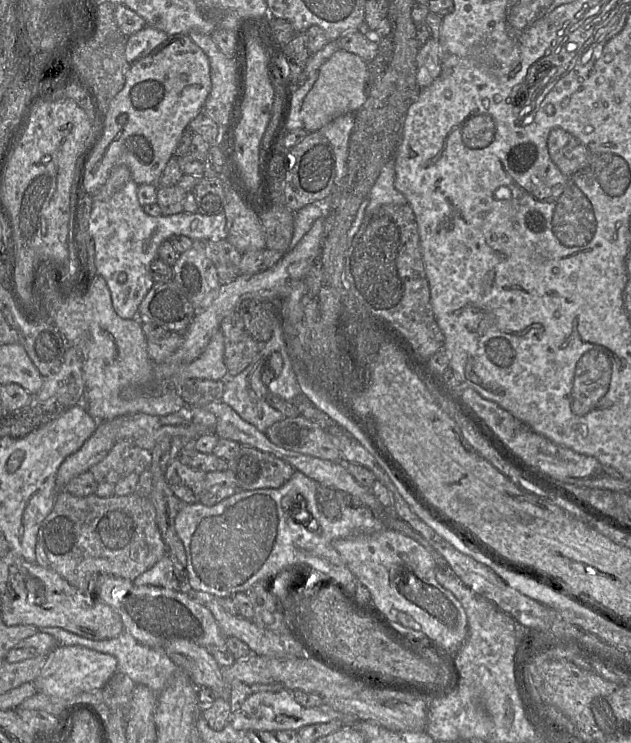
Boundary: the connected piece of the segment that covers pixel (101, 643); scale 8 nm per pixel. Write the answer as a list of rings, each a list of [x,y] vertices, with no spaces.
[[[47,627],[46,633],[53,636],[58,645],[79,645],[114,656],[117,660],[117,671],[126,674],[135,684],[147,686],[157,695],[168,685],[171,677],[180,669],[162,648],[145,646],[125,630],[119,636],[105,640],[91,640],[59,627]]]

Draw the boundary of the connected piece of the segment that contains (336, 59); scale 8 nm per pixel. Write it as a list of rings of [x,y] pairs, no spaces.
[[[337,50],[318,71],[318,79],[303,100],[300,115],[303,128],[317,132],[335,118],[355,113],[367,98],[368,64],[358,55]]]

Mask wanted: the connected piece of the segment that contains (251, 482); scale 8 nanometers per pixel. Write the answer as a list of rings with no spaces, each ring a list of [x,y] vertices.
[[[241,446],[238,454],[227,460],[227,465],[226,471],[231,473],[239,491],[280,488],[296,471],[289,463],[250,446]]]

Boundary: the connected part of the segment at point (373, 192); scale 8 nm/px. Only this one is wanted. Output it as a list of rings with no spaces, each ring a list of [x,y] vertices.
[[[395,158],[390,160],[382,168],[376,182],[371,188],[368,199],[369,205],[366,208],[366,221],[372,212],[382,205],[404,205],[407,202],[405,196],[395,188]]]

